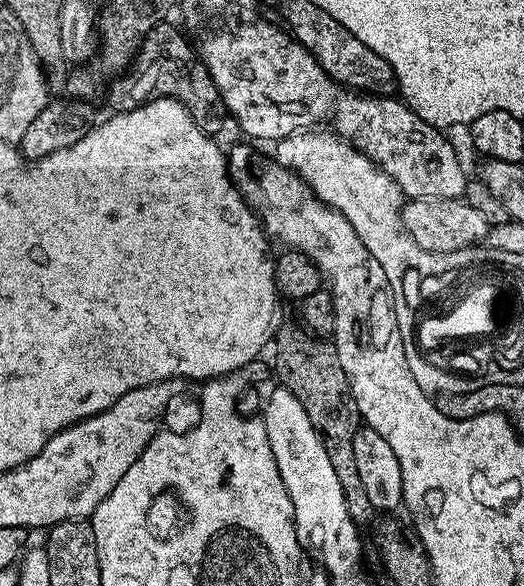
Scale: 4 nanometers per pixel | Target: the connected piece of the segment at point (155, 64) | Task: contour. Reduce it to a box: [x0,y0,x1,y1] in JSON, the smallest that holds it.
[105,44,228,136]

